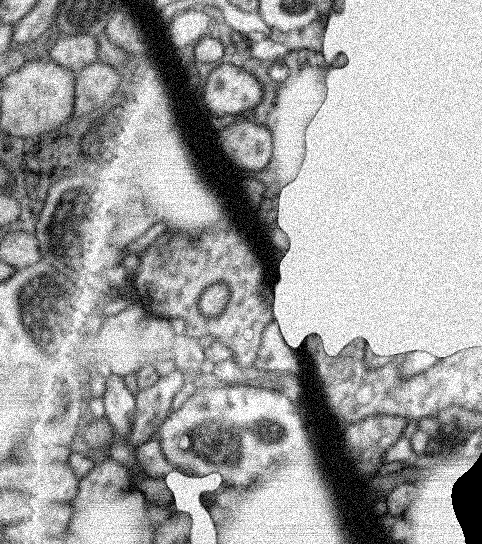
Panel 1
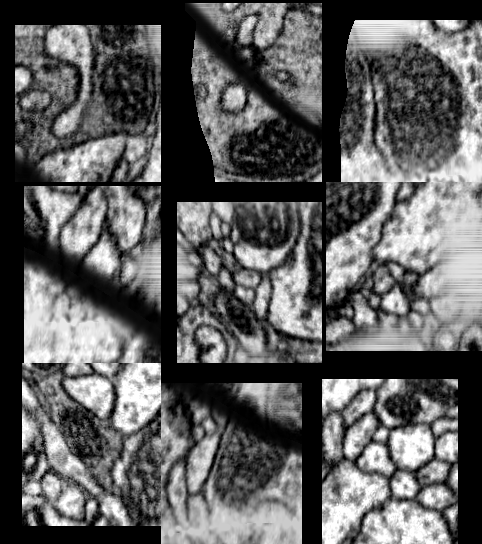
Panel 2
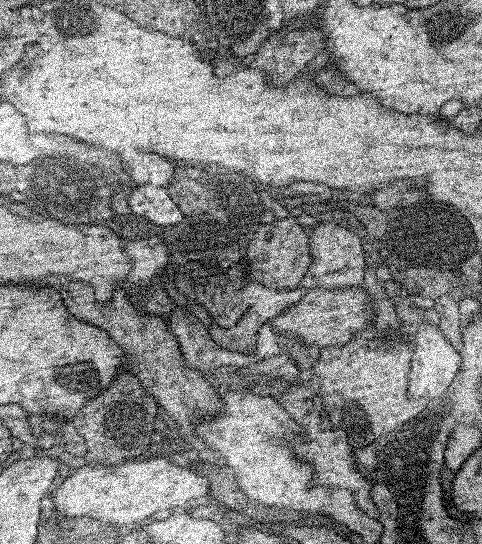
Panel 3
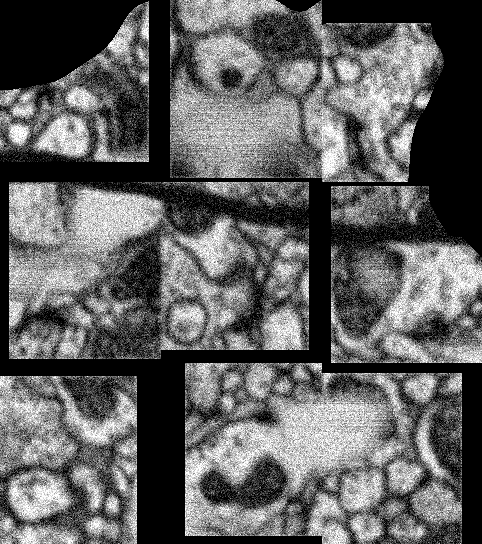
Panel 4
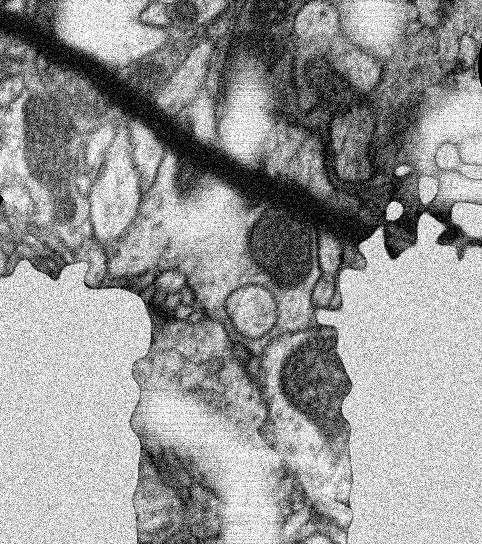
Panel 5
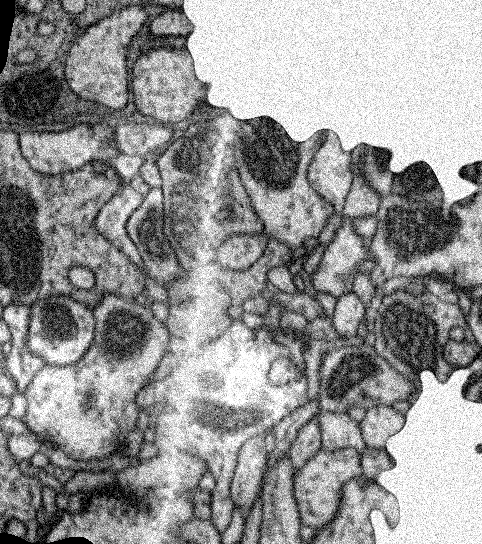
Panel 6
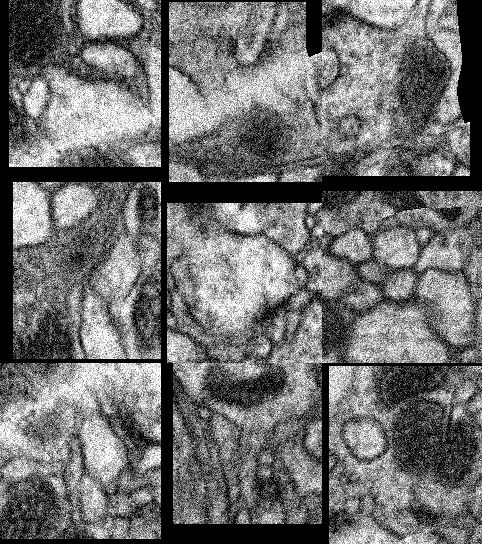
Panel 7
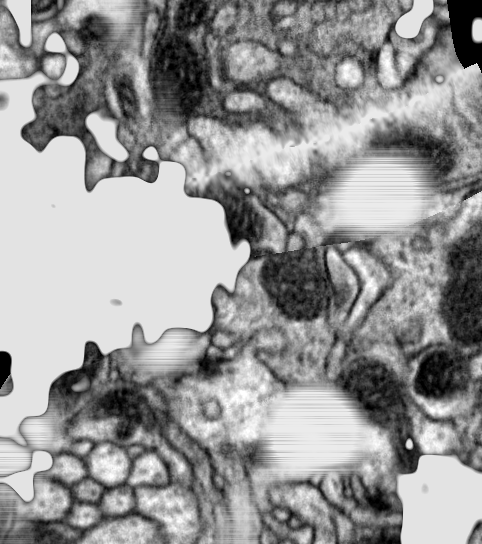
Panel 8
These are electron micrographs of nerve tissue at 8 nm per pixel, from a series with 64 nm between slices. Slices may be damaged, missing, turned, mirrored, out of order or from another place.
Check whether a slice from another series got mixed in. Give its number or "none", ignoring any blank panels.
3

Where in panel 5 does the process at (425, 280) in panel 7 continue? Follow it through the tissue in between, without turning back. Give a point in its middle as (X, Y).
(149, 506)

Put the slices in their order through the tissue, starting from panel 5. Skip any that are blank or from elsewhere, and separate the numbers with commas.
5, 2, 8, 6, 7, 4, 1

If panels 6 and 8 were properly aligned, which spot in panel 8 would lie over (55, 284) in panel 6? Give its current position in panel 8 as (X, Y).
(436, 338)

